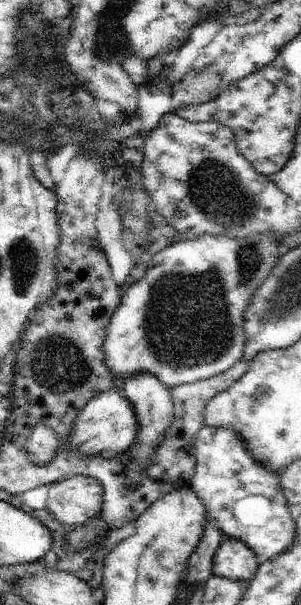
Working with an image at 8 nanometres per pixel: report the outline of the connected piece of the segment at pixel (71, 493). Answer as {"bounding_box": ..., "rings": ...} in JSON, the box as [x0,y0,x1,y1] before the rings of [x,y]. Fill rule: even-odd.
{"bounding_box":[47,474,103,527],"rings":[[[78,474],[51,485],[47,492],[47,511],[66,527],[90,522],[100,514],[103,489],[97,479]]]}

